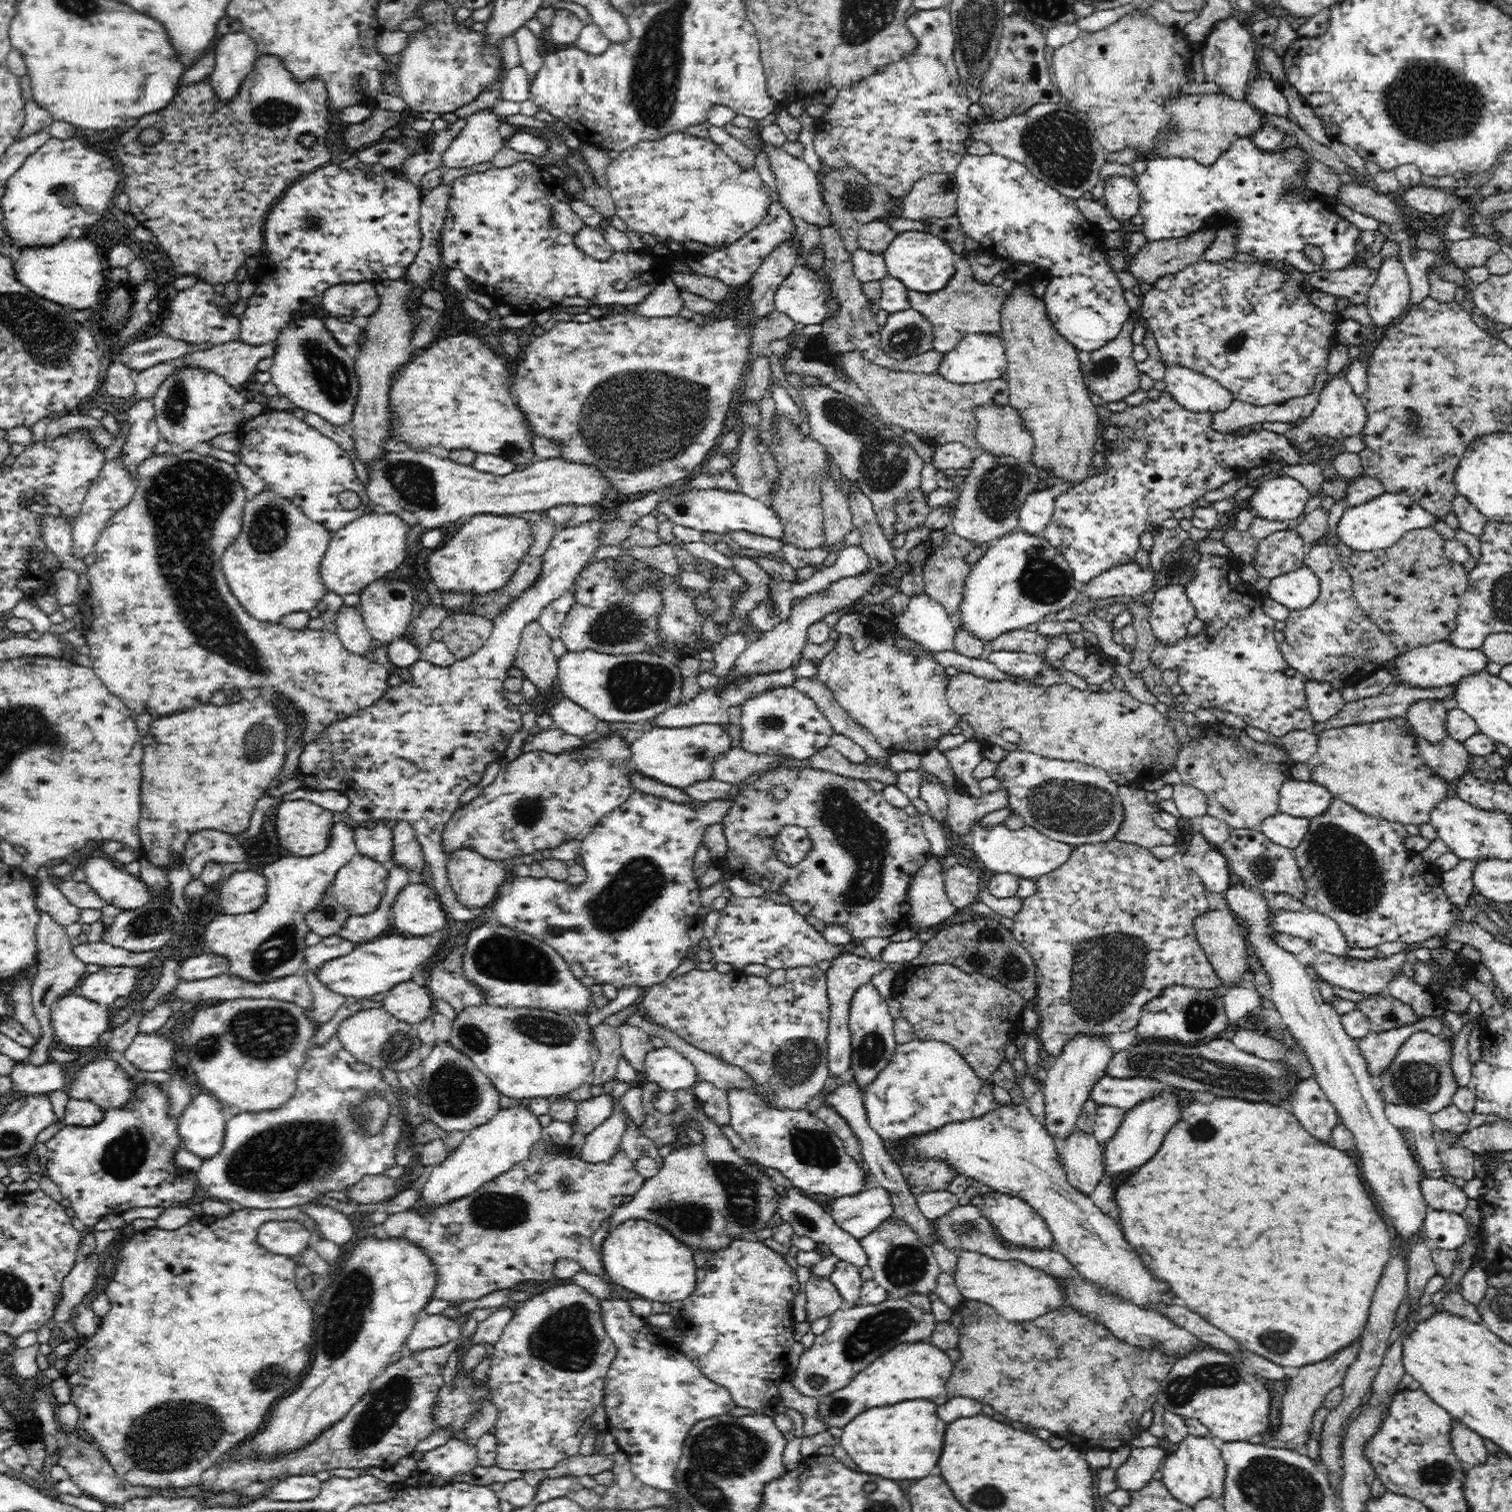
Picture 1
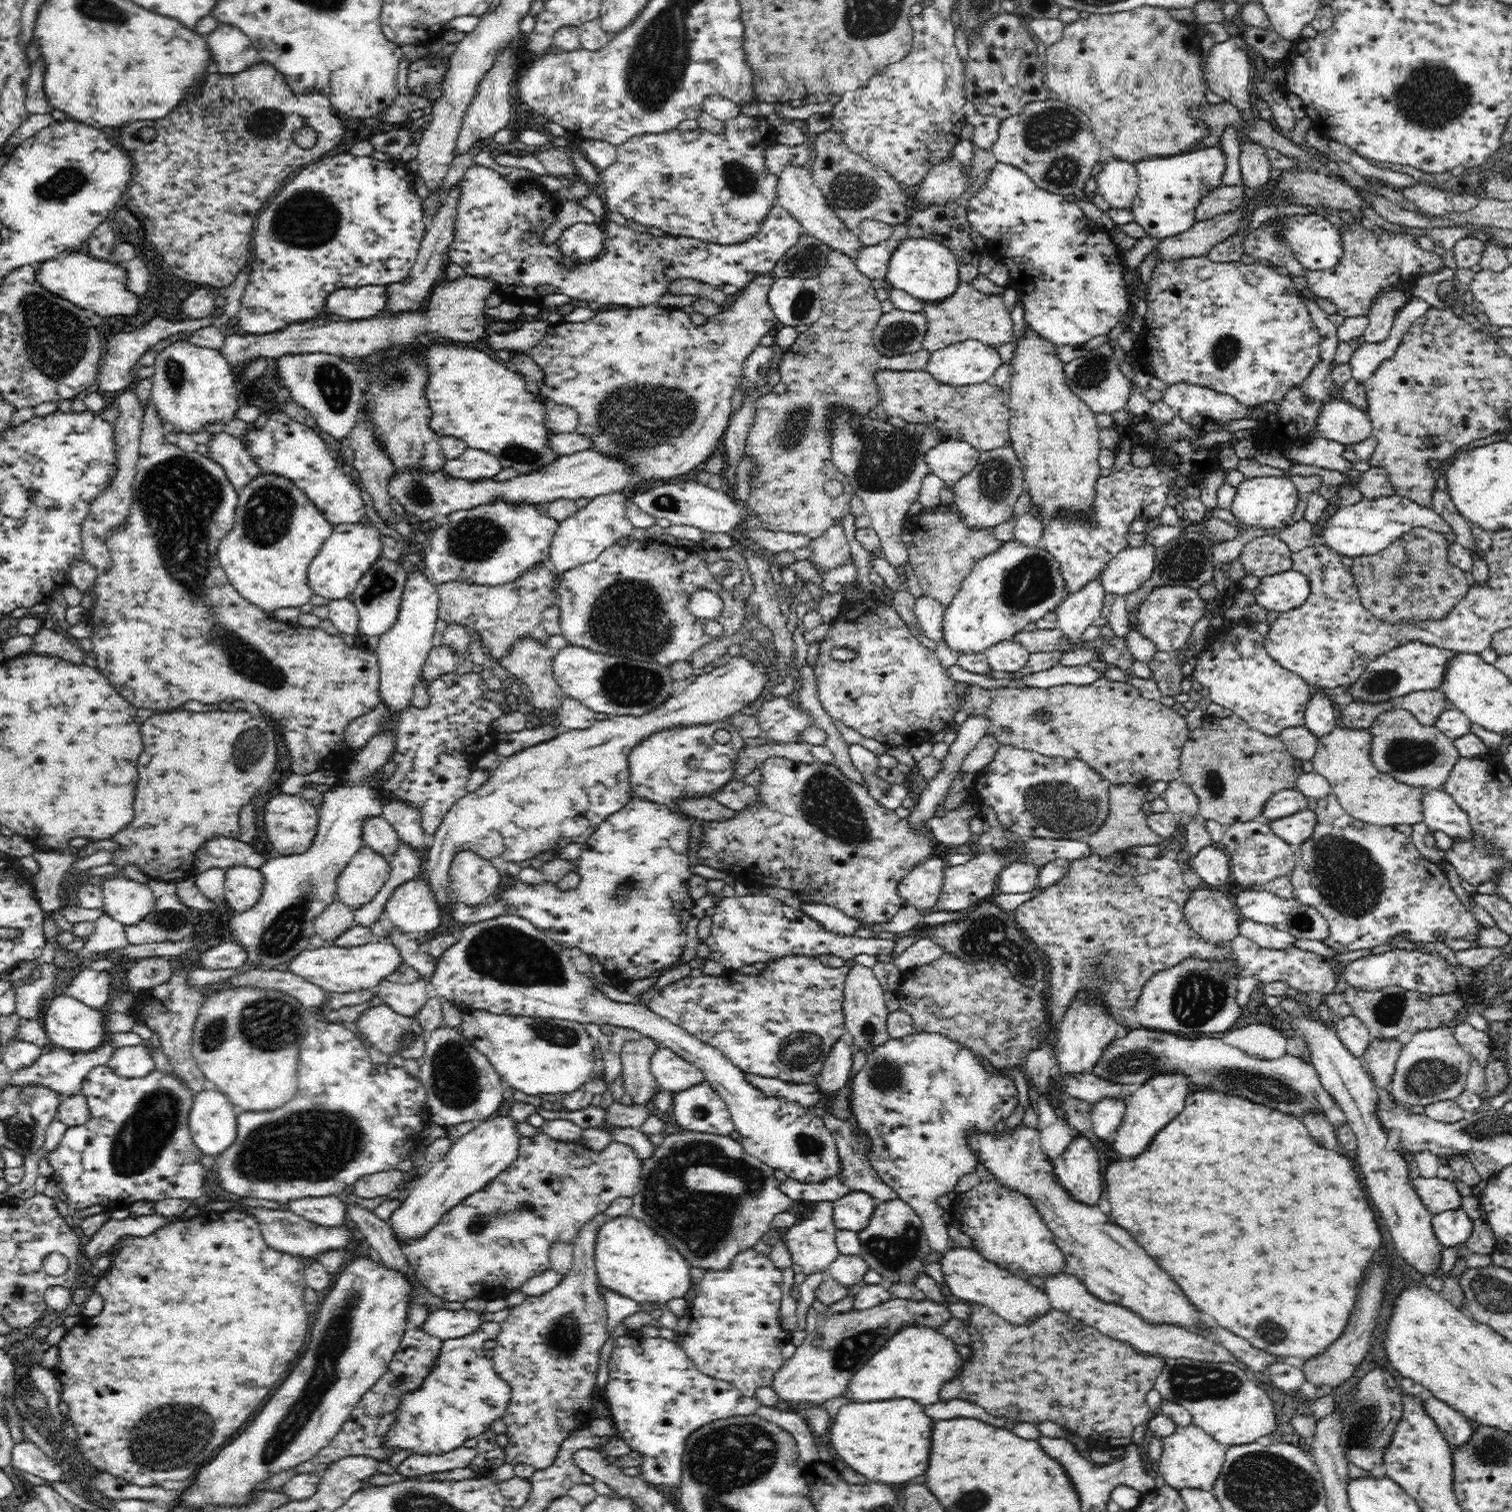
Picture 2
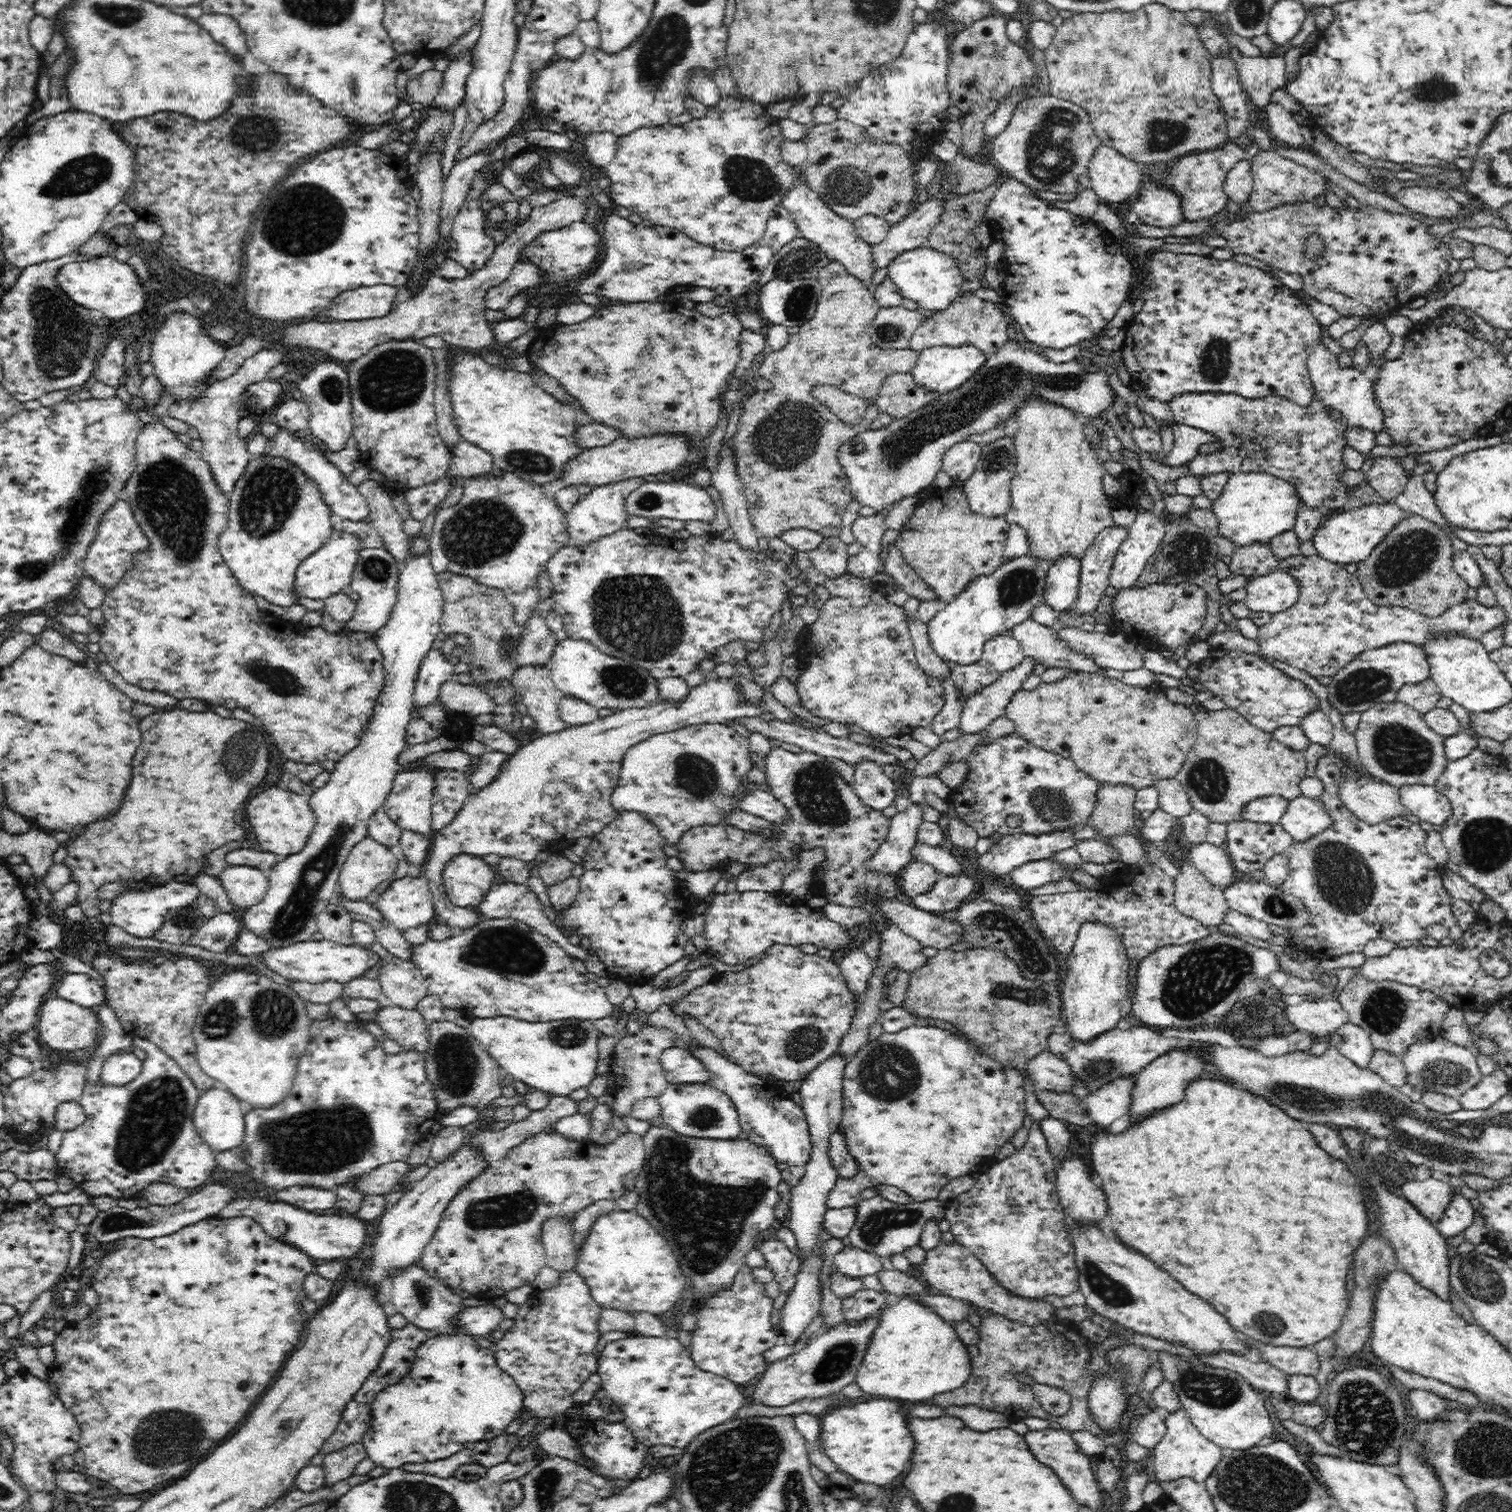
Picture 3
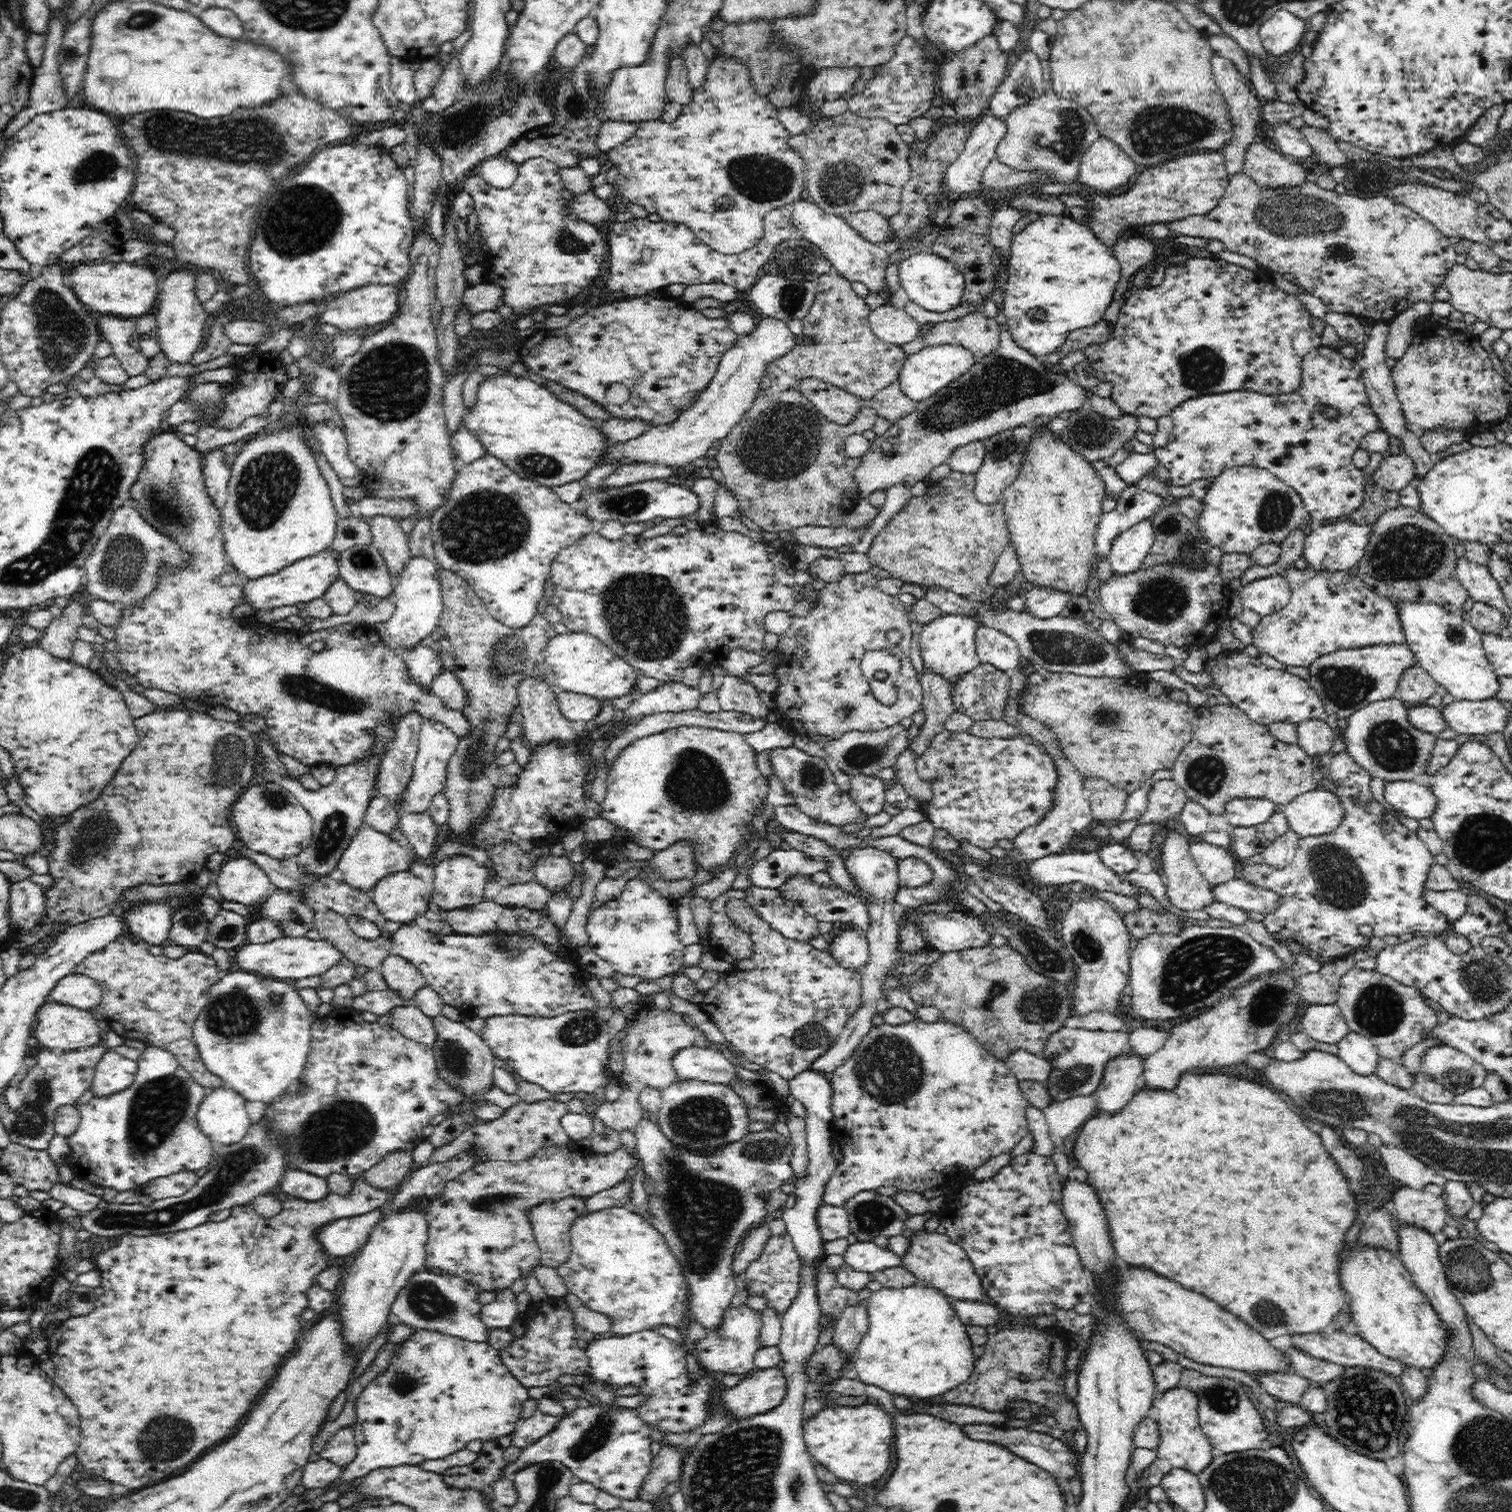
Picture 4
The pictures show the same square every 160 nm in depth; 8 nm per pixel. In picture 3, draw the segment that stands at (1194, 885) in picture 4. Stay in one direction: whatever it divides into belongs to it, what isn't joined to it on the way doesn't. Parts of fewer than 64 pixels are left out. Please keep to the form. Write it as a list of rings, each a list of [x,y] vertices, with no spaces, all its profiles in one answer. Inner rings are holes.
[[[1187,855],[1180,862],[1180,874],[1173,878],[1174,906],[1207,926],[1221,924],[1224,912],[1229,909],[1223,888],[1206,880]]]

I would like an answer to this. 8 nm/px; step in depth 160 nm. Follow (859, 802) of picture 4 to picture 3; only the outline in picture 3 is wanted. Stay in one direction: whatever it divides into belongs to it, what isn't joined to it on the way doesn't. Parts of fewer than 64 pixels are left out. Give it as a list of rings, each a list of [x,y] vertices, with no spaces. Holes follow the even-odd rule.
[[[870,761],[861,762],[855,766],[854,785],[852,786],[860,801],[877,811],[893,805],[896,798],[893,779],[884,774],[882,767]]]

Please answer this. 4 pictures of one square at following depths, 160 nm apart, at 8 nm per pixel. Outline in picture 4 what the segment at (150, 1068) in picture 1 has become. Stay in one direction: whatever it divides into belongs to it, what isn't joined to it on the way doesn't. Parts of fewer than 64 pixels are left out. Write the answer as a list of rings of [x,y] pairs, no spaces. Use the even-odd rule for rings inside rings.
[[[106,1051],[96,1067],[91,1088],[94,1097],[106,1098],[126,1090],[134,1080],[136,1061]]]

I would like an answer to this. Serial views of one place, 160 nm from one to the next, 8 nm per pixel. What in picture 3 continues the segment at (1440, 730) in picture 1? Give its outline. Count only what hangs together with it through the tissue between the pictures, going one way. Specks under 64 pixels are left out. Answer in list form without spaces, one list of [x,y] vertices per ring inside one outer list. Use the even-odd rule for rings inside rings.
[[[1429,677],[1421,682],[1404,684],[1397,693],[1399,702],[1409,704],[1420,714],[1436,708],[1441,697],[1442,693],[1438,686]]]

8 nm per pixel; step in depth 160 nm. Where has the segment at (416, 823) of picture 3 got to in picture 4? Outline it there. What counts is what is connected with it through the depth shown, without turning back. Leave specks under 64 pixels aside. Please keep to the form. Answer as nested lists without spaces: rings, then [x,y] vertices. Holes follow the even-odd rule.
[[[423,720],[419,731],[419,749],[414,763],[412,782],[406,790],[404,802],[399,807],[400,813],[418,812],[429,808],[432,798],[443,790],[447,766],[457,744],[457,735],[450,728],[438,722]]]

